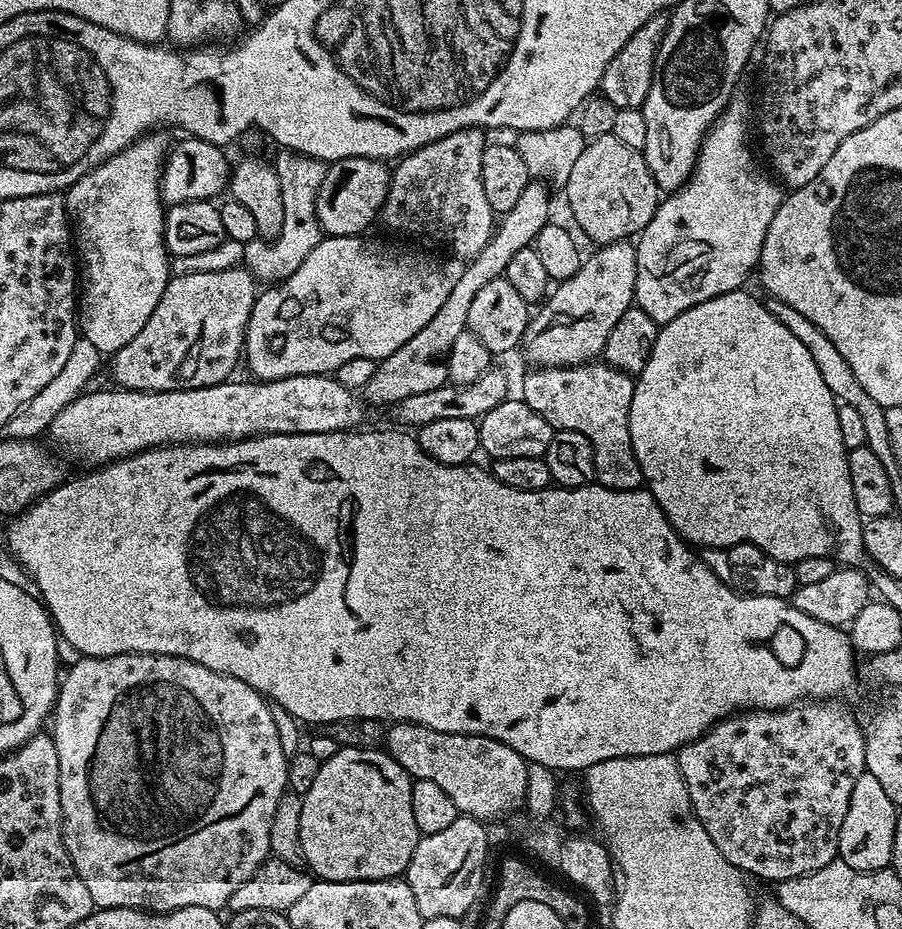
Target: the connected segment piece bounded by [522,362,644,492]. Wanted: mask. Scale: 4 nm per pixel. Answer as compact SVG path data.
M603 362L536 366L524 380L522 398L554 430L578 430L590 438L596 467L595 483L610 490L634 490L644 484L634 446L630 442L630 402L636 381L629 373Z

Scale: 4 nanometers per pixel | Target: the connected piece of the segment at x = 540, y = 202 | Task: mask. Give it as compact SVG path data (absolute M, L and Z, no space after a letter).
M529 179L526 190L522 190L514 210L503 213L495 225L488 244L476 256L471 257L464 265L462 278L454 282L454 290L450 290L450 298L442 302L438 314L414 334L414 338L405 345L394 350L386 359L377 363L374 377L363 389L365 401L374 406L394 406L402 398L422 394L425 390L438 390L442 385L449 383L448 378L448 351L454 346L454 338L466 331L470 318L470 302L474 302L474 294L486 286L486 282L494 282L503 277L506 266L510 266L510 258L518 254L518 250L529 247L535 241L538 230L550 223L548 211L552 208L552 196L549 185L543 180Z

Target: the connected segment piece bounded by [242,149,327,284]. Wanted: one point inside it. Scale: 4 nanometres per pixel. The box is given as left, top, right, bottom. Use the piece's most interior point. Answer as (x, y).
(300, 177)

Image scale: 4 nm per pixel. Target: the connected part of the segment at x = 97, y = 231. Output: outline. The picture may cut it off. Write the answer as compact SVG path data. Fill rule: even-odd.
M153 130L141 136L139 140L135 140L127 148L123 148L118 154L111 156L105 164L89 170L85 176L78 178L78 182L74 182L66 189L70 227L74 233L74 248L78 253L79 263L82 265L82 295L78 300L78 332L83 340L92 343L94 350L98 350L101 354L111 354L122 350L122 346L126 346L126 342L132 341L138 334L138 330L142 330L142 326L146 326L146 322L150 322L150 314L154 314L154 306L158 306L158 298L162 298L170 279L170 271L168 272L170 253L164 246L166 205L160 199L160 174L164 171L164 161L170 144L169 141L164 141L162 133L163 131Z

